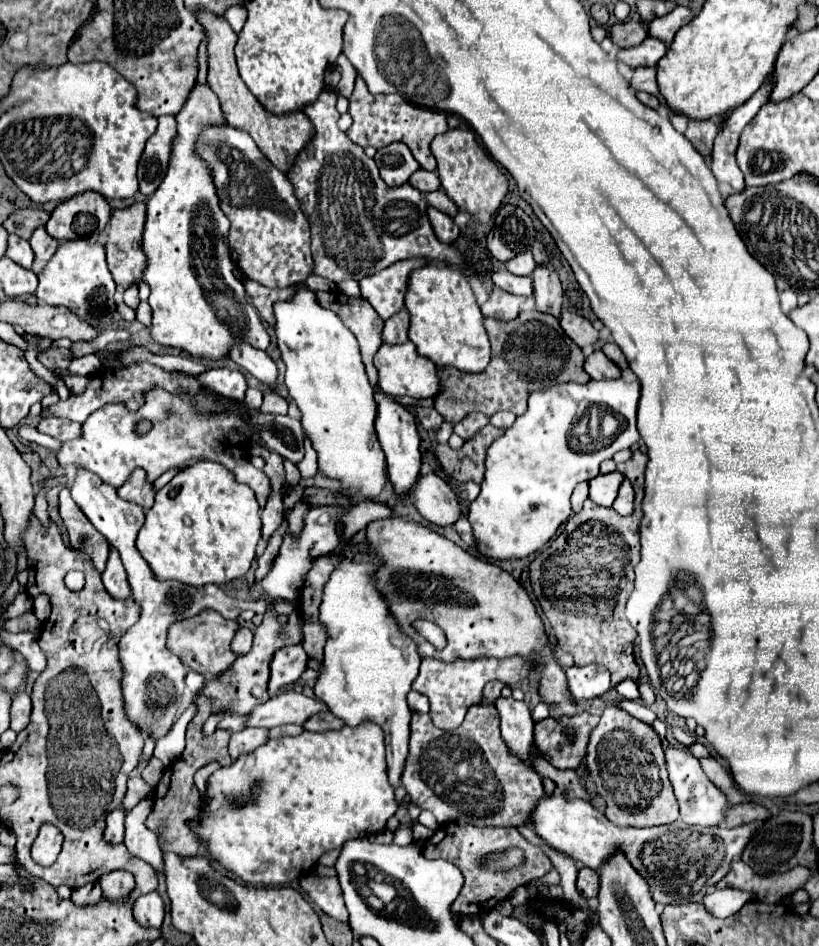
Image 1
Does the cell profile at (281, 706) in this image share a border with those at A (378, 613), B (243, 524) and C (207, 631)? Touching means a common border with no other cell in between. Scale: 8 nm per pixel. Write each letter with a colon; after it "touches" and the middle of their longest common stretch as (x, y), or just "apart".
A: touches (323, 702)
B: apart
C: apart

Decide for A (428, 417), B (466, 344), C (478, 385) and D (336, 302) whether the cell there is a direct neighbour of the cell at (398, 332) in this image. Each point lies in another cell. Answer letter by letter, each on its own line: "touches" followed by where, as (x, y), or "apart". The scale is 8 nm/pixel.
A: apart
B: touches (408, 322)
C: apart
D: touches (382, 330)

